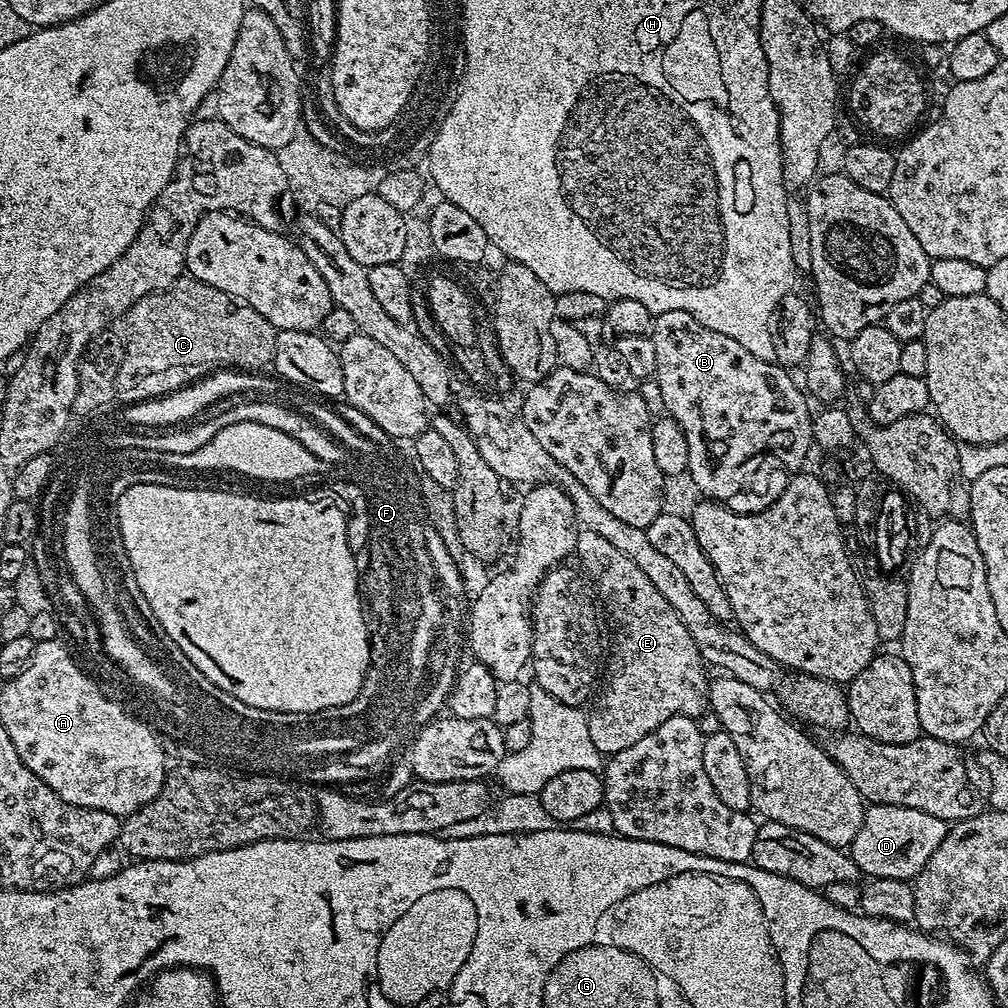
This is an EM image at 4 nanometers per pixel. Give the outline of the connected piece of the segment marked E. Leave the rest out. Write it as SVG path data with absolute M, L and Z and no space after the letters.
M589 528L579 529L578 544L582 549L579 553L579 567L589 581L597 580L596 588L601 592L599 603L602 608L604 603L609 618L616 623L616 653L608 660L608 681L596 700L596 709L587 713L590 738L594 741L594 746L602 754L611 754L626 750L626 746L634 746L638 738L646 738L646 734L662 726L666 718L699 718L709 707L710 672L702 654L699 653L698 646L690 636L690 631L686 628L686 623L682 622L678 612L670 606L661 591L650 582L630 557L622 554L613 543L606 542L602 534Z

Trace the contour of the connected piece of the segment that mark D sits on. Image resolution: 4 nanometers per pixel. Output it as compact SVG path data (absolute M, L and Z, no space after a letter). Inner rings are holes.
M868 804L862 826L850 846L850 854L861 873L868 878L898 878L911 881L930 862L930 854L942 846L949 821L934 818L922 810L889 804Z

